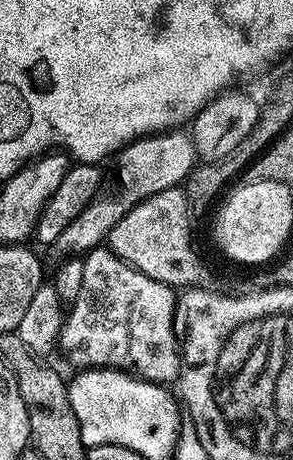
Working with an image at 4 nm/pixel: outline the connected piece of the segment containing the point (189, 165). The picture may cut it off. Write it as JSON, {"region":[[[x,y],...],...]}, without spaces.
{"region":[[[182,131],[151,133],[147,137],[140,137],[136,141],[131,141],[130,144],[122,146],[113,162],[113,164],[115,163],[114,190],[111,193],[102,191],[91,197],[84,208],[76,215],[76,219],[72,219],[72,223],[68,223],[68,227],[64,227],[64,231],[60,231],[60,235],[54,240],[53,248],[59,249],[62,255],[85,255],[90,250],[99,248],[109,238],[112,227],[116,227],[116,223],[120,223],[120,219],[124,219],[124,215],[128,215],[128,211],[132,211],[132,207],[136,207],[141,201],[156,195],[160,191],[181,186],[189,177],[190,170],[195,168],[196,152],[193,136],[189,132],[178,132]]]}

